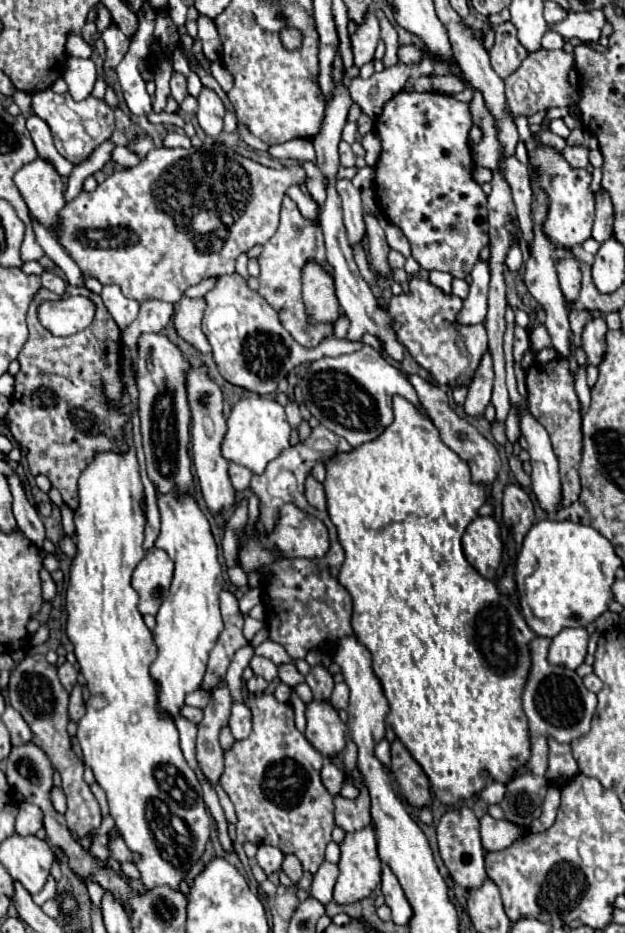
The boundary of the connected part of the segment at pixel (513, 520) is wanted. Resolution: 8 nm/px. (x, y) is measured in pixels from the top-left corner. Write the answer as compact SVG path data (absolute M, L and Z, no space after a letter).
M505 485L503 491L503 521L505 525L513 525L515 541L521 545L523 537L533 525L533 503L521 485Z

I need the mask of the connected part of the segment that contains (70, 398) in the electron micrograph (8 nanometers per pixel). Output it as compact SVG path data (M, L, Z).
M67 287L71 293L83 293L97 305L95 319L83 331L71 337L53 337L37 321L39 301L53 299L53 293L39 289L27 311L29 339L19 353L21 371L15 375L15 391L11 395L11 407L7 411L9 429L17 443L29 449L27 461L33 475L47 475L51 485L59 489L63 501L75 509L77 479L87 465L87 457L95 449L115 449L115 433L119 433L119 417L111 409L103 409L99 401L99 389L95 389L95 373L107 377L107 393L115 393L115 361L121 357L121 329L109 315L101 297L87 287Z

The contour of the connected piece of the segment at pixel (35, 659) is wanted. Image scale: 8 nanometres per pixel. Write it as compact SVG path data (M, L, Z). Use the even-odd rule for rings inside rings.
M27 655L13 671L9 679L9 703L17 709L33 731L33 743L45 751L51 759L53 767L61 773L61 787L67 795L67 827L77 837L83 839L87 833L99 829L101 825L101 809L91 793L89 785L83 781L83 761L73 753L71 739L67 733L67 703L69 693L61 687L57 679L57 667L47 663L45 655Z

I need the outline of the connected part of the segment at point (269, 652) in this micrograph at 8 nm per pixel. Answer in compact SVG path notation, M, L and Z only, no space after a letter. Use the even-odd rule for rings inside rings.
M271 639L263 641L261 645L257 645L257 647L255 647L255 653L271 659L275 665L281 665L281 663L289 663L289 661L291 661L291 657L287 655L287 651L285 651L279 643L275 643L275 641L271 641Z

